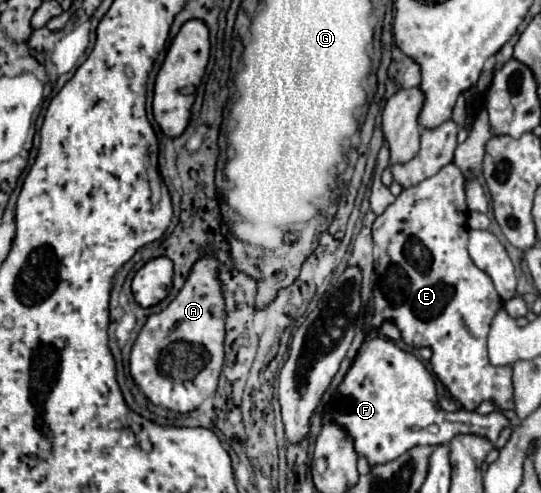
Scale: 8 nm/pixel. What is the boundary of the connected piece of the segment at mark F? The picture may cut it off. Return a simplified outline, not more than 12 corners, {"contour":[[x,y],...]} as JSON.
{"contour":[[362,344],[324,406],[370,466],[456,434],[496,442],[502,412],[442,410],[432,373]]}

